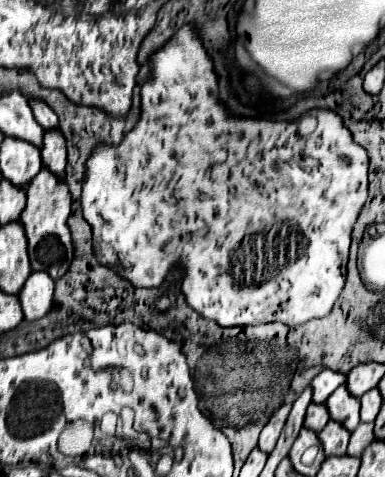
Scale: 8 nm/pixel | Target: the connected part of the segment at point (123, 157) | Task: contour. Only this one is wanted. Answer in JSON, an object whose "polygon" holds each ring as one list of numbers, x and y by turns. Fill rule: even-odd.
{"polygon":[[193,24,183,26,177,32,177,36,165,44,165,48,161,48,157,54,153,54,151,66,153,66,151,80,145,82,141,88,141,90,145,90,145,98,141,98,141,116,139,116,139,122,135,124,135,128,129,134,125,134,125,138,119,146,113,146,113,144,97,146,93,150,91,158,87,160,87,176,85,176,85,184,83,184,81,204,83,204,83,216,93,228,93,242,97,242,95,244,97,260,103,266,113,268,119,276,129,280,135,288,157,288,163,284,167,272,171,270,171,266,175,262,185,264,187,274,183,278,181,290,183,290,189,306,193,306,201,316,215,320,223,328,267,324,267,322,281,322,287,326,297,326,297,324,305,324,313,318,327,316,345,286,351,228,359,216,359,210,363,208,363,204,367,200,369,160,367,160,365,150,353,142,351,132,343,126,341,118,331,110,319,110,317,128,311,134,311,140,303,140,303,142,299,138,297,122,283,124,283,122,267,122,267,120,231,116,217,102,217,76,213,72,213,62,207,56,205,46,199,40,199,32],[293,192,295,192,295,202,289,202,289,196,293,196]]}

